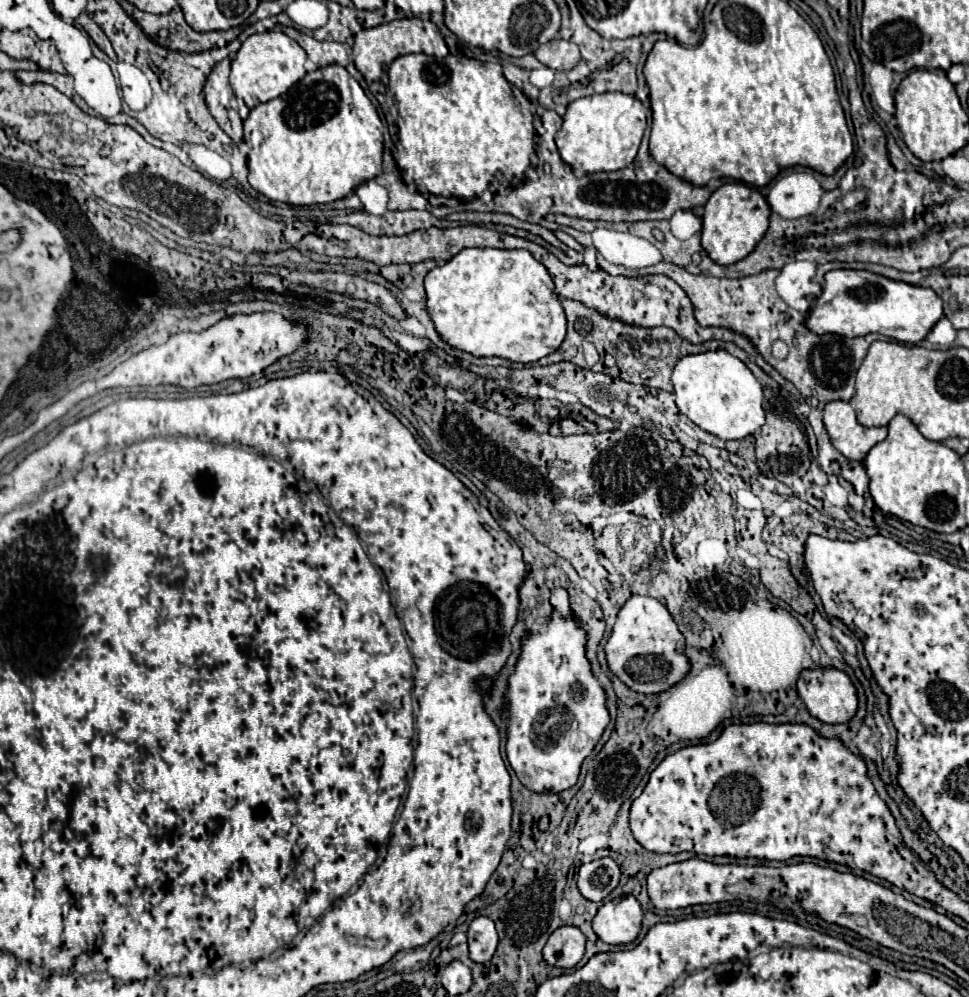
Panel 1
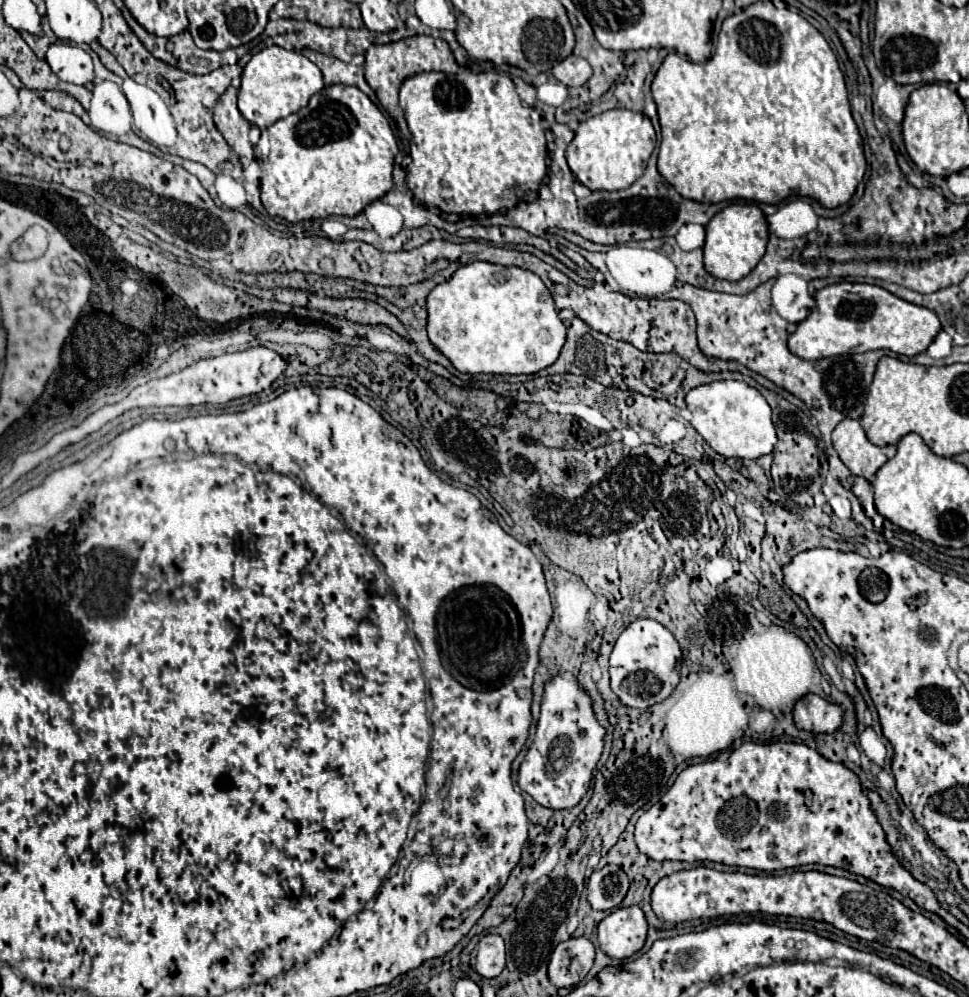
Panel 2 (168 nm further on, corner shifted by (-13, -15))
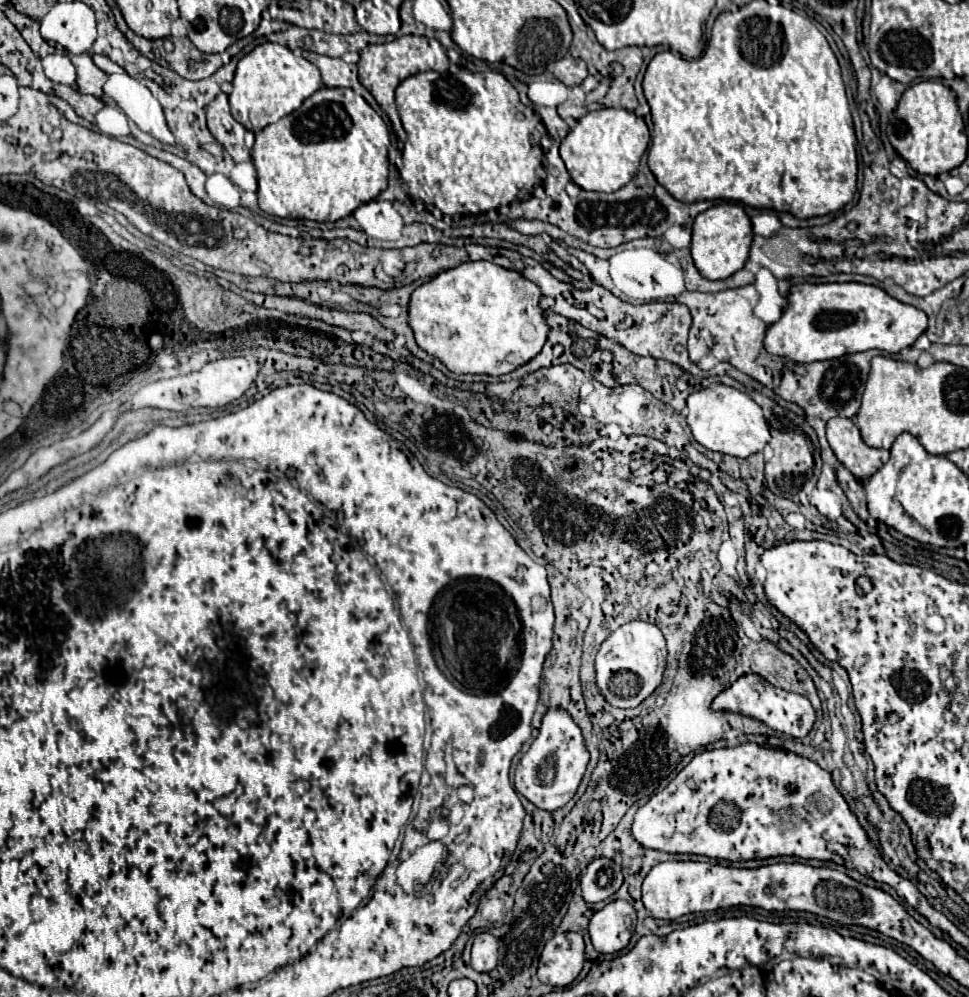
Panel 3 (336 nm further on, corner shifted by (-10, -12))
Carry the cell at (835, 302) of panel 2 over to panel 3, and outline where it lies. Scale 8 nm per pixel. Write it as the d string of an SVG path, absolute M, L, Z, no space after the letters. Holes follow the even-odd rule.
M842 282L842 284L796 284L790 288L788 306L778 322L770 324L766 332L766 350L776 356L784 356L788 360L810 364L816 360L830 360L844 354L864 352L870 348L884 350L888 354L896 354L904 348L910 348L922 332L928 328L928 316L910 304L894 300L882 288L858 282Z

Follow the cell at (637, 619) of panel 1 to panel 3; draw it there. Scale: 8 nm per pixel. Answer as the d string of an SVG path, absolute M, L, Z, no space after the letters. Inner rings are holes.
M644 620L622 624L604 640L604 644L598 650L596 684L612 706L634 708L662 684L666 654L666 638L658 630L658 626Z

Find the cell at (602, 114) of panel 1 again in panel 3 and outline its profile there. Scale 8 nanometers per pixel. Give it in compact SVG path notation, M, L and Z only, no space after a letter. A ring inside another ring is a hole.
M602 108L588 112L568 132L560 144L560 156L572 176L572 182L584 190L616 192L638 172L640 158L650 144L650 132L644 118L624 108Z

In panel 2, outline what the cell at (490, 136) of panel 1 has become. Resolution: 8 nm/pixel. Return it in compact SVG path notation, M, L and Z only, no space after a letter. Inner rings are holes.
M419 73L413 75L409 79L403 81L401 91L399 91L399 105L405 113L405 121L409 125L409 131L412 135L412 144L410 147L411 165L407 167L407 187L413 193L413 199L417 199L417 203L427 205L427 207L437 207L445 213L467 213L467 215L479 215L479 213L487 213L493 215L501 209L507 207L515 207L529 191L537 191L545 171L547 171L547 147L545 147L545 131L541 125L541 115L533 107L523 105L523 101L519 99L513 81L507 75L499 75L499 73L455 73L455 75L447 75L447 73ZM503 191L511 191L511 197L503 197Z

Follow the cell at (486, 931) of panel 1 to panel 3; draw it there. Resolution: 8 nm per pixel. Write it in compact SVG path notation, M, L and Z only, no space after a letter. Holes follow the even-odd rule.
M482 932L472 944L472 968L476 972L490 972L498 964L498 940L490 932Z

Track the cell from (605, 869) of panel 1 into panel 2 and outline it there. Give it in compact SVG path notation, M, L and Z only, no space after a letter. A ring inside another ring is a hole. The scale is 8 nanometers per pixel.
M605 865L599 871L593 871L587 883L587 899L593 909L609 911L619 907L627 895L629 879L617 865Z

